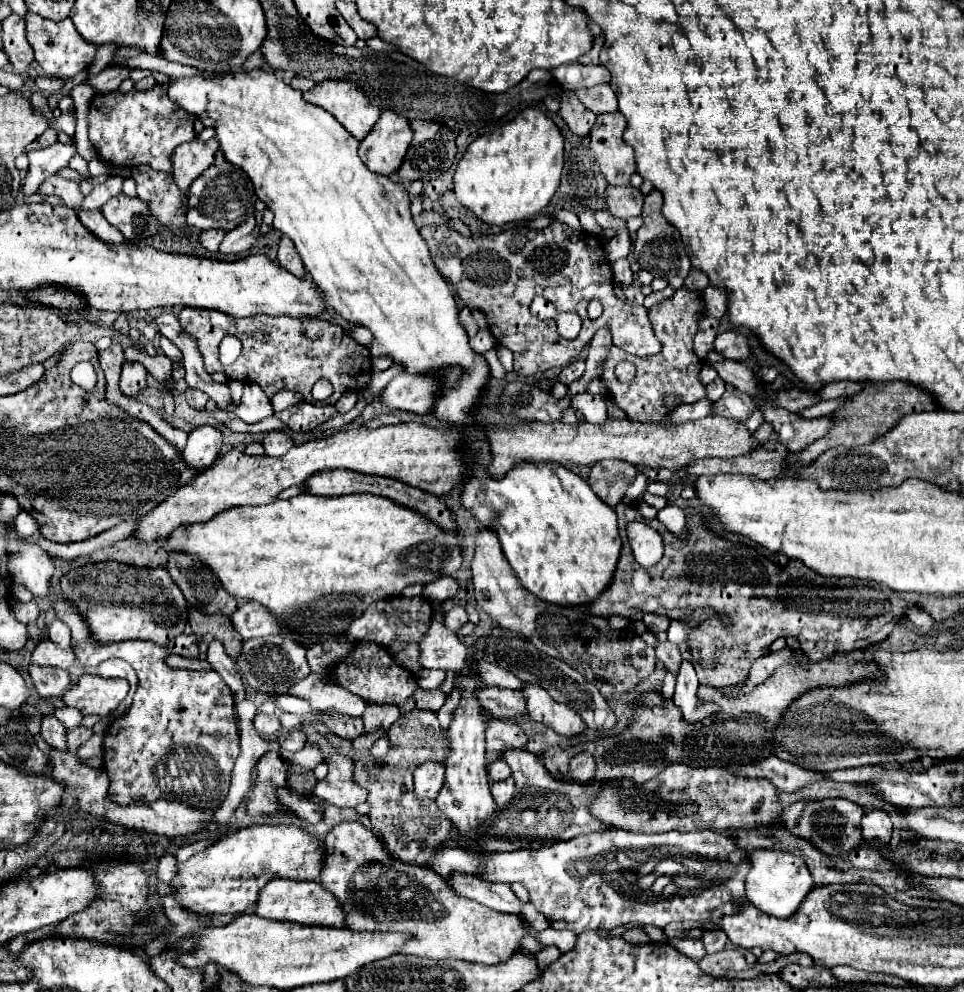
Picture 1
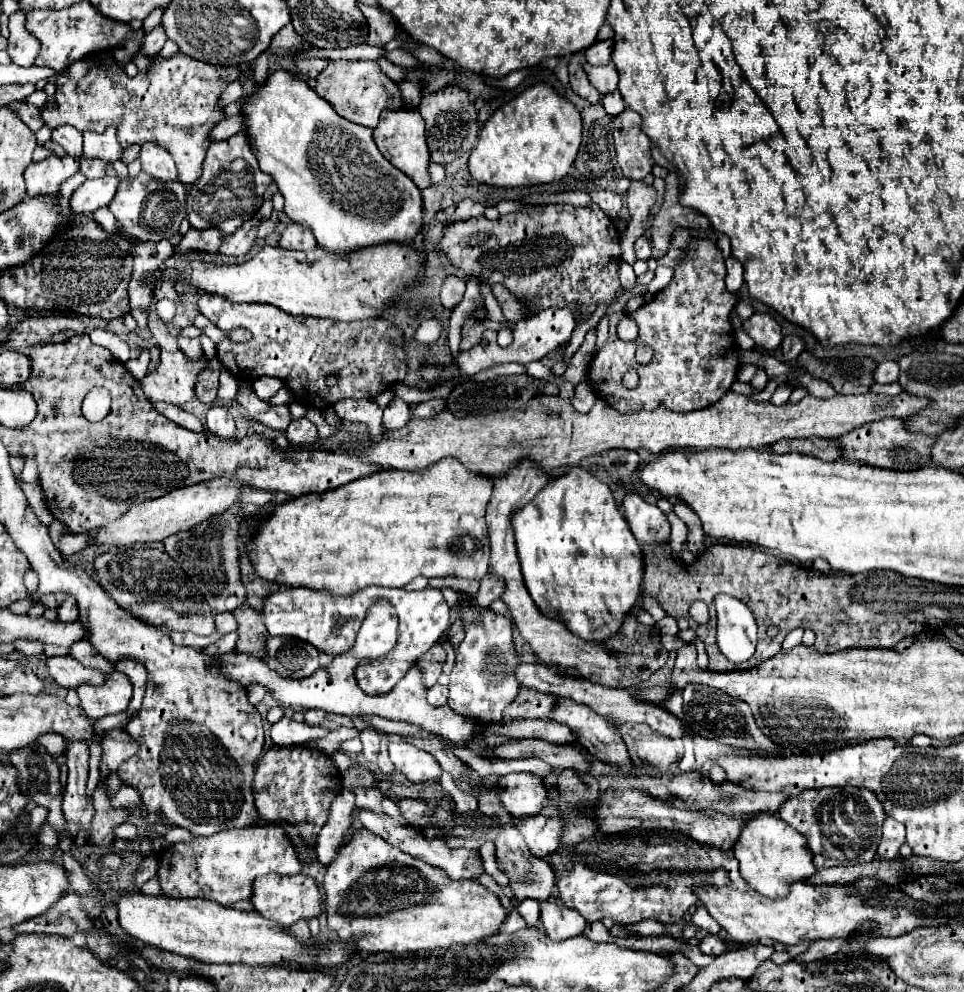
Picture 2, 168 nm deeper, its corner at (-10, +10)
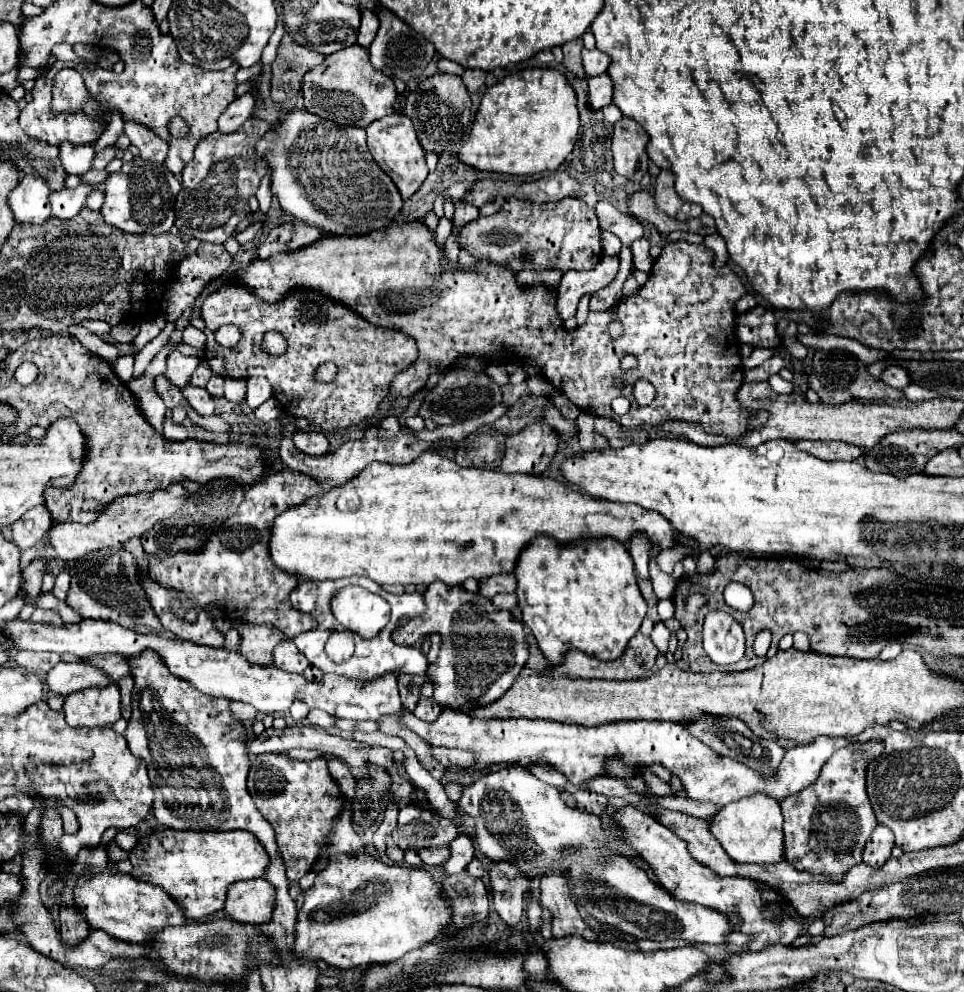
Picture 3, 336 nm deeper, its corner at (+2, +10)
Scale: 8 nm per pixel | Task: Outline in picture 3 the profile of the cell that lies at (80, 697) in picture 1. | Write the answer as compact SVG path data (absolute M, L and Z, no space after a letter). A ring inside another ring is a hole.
M116 683L102 689L84 689L64 701L64 715L70 727L100 727L120 719L120 691Z

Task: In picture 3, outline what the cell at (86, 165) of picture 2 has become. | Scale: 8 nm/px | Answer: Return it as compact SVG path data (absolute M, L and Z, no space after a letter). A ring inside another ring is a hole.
M116 145L104 147L102 151L98 151L98 153L96 153L96 159L94 159L94 169L104 169L104 167L116 157L116 151L118 151Z

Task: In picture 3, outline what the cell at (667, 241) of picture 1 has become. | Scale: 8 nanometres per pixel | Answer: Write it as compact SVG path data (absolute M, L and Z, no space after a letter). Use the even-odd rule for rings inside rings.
M670 169L660 171L658 181L656 181L654 197L656 197L658 209L662 209L666 215L676 217L680 213L680 207L682 207L684 201L678 197L678 193L674 189L674 173Z

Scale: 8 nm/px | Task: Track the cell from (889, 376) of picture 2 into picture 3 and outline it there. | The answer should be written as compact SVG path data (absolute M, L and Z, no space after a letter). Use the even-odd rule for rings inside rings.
M888 367L882 375L882 381L886 381L886 385L892 385L892 387L898 387L898 389L904 389L908 385L912 385L912 377L908 373L906 367Z

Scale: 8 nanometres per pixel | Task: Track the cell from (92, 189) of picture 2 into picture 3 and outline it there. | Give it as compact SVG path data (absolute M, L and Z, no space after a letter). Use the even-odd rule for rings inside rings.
M80 185L78 189L62 189L62 193L52 193L50 195L50 207L52 207L52 217L58 219L70 219L78 215L78 211L84 207L84 201L92 187Z

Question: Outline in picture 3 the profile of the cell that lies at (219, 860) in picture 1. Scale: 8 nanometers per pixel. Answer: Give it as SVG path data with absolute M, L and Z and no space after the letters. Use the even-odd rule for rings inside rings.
M162 829L146 833L130 851L132 877L160 885L184 909L184 917L198 921L222 909L228 885L262 877L268 865L260 841L246 831L176 831Z

